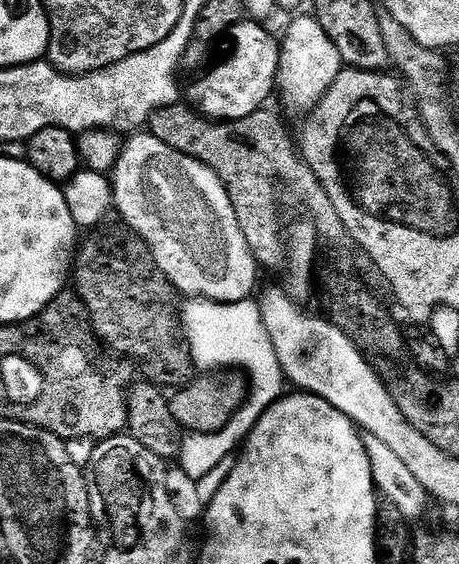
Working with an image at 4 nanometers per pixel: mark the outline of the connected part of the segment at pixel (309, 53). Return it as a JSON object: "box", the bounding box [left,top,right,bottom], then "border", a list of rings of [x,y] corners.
{"box":[279,17,345,111],"border":[[[315,17],[296,18],[288,26],[288,35],[282,38],[279,89],[284,89],[284,94],[294,109],[315,111],[344,65],[345,60],[340,55],[336,40],[324,29],[324,25]]]}

